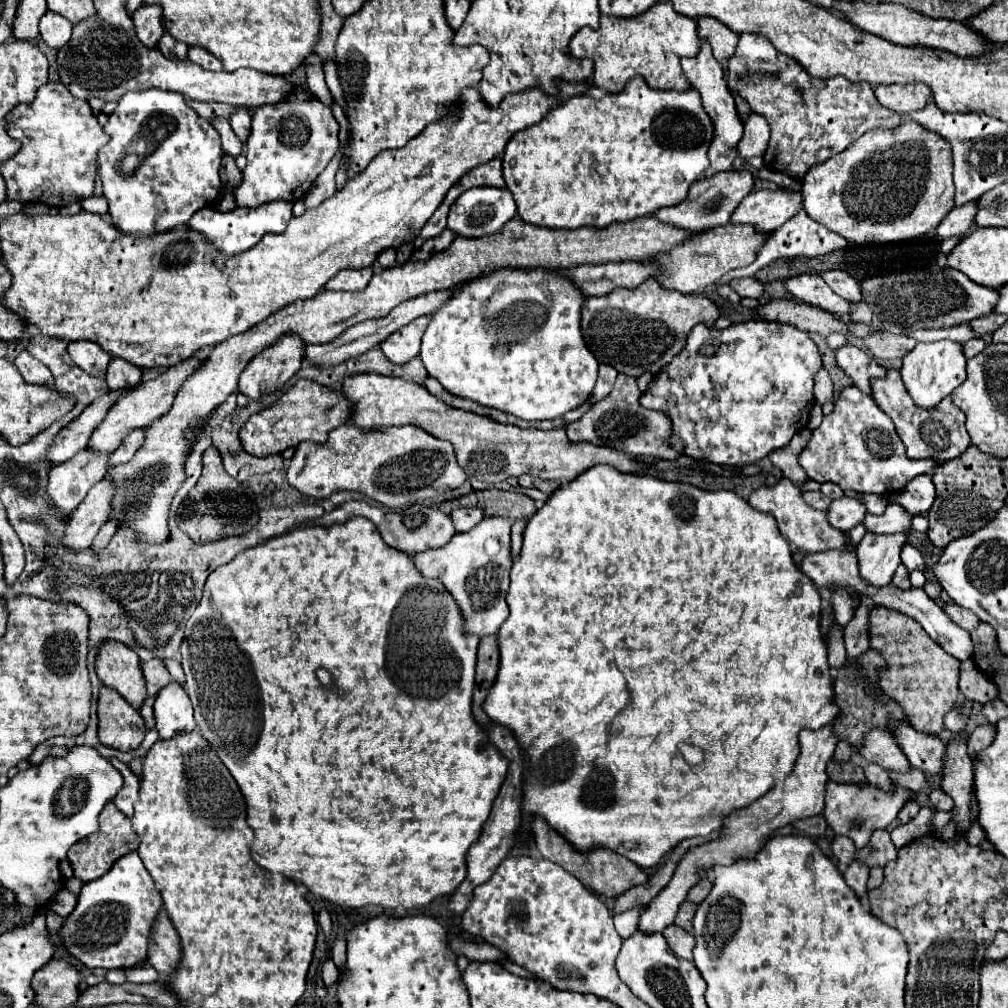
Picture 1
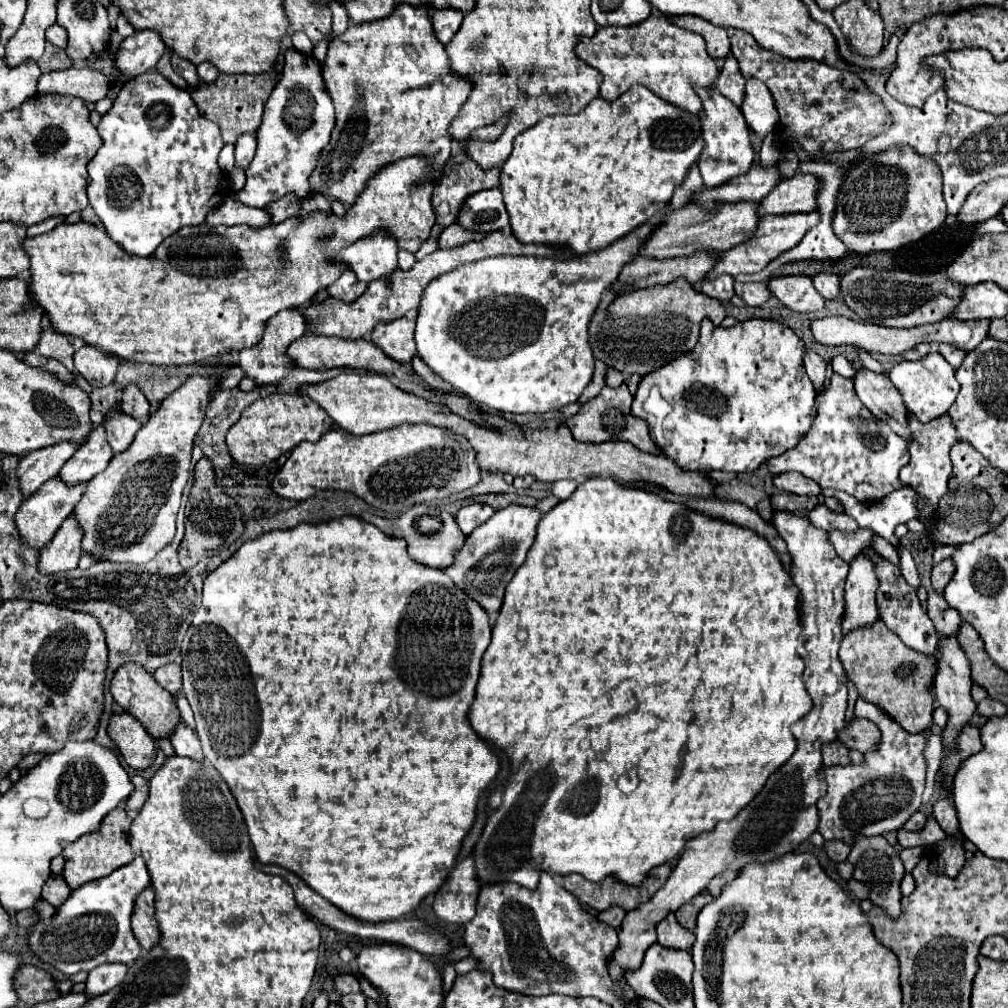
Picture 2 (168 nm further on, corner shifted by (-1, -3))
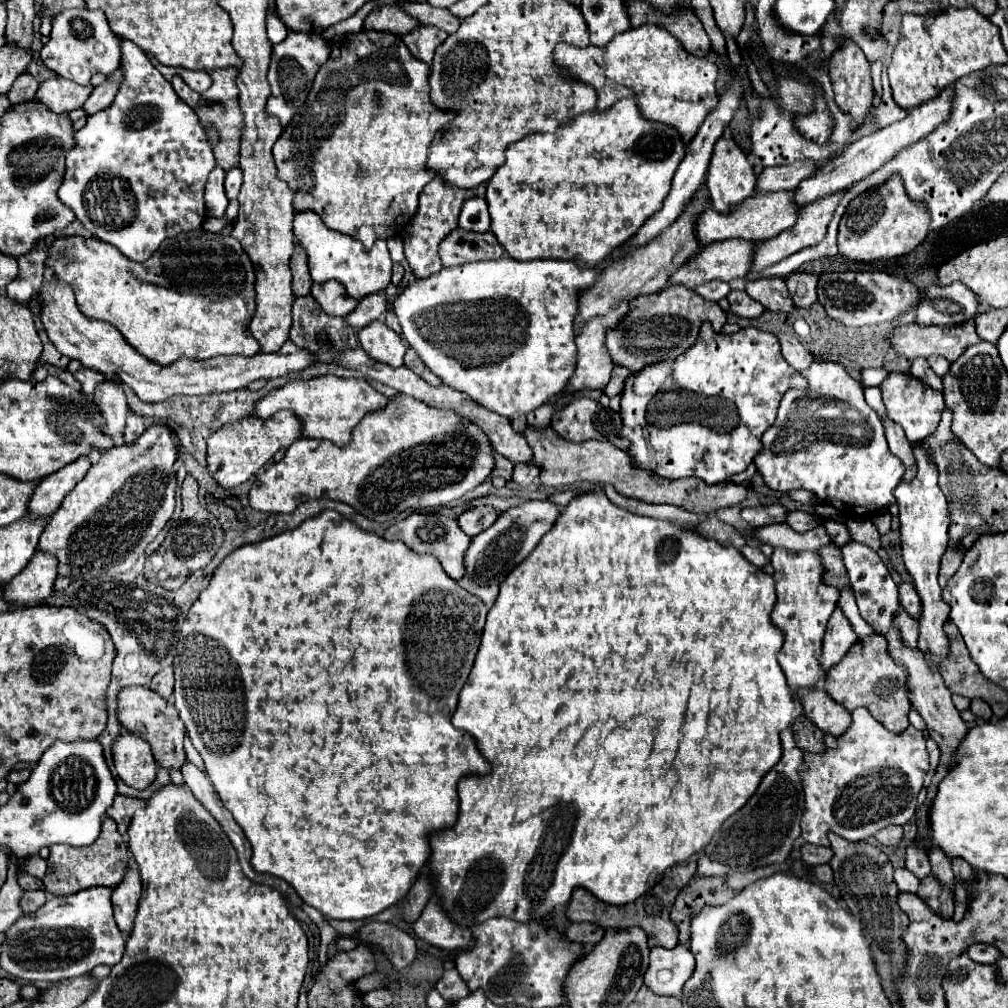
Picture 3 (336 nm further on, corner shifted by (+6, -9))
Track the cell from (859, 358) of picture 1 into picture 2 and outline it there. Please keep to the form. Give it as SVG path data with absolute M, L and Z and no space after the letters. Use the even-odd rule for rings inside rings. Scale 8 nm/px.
M859 368L855 380L855 392L859 400L883 420L893 432L909 440L911 432L907 430L907 412L899 390L891 384L889 374L879 374L867 368Z

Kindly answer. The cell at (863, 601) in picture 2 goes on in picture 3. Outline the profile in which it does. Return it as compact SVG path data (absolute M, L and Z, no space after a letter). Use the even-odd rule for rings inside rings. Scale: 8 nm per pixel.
M836 608L828 620L828 628L822 640L822 656L818 658L820 668L828 672L832 666L836 666L856 640L858 636L854 634L850 622L844 618L840 608Z

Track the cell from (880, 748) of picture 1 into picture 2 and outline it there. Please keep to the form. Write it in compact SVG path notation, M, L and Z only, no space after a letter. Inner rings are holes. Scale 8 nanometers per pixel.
M855 718L841 734L839 740L849 748L849 750L859 750L859 752L871 752L879 746L881 742L881 730L877 728L877 724L863 720L863 718Z

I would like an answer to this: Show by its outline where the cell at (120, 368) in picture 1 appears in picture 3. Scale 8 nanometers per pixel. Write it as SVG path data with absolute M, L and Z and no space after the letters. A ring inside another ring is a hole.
M128 414L128 418L126 418L126 428L124 428L124 442L126 444L134 444L140 436L142 436L142 432L146 430L146 426L144 426L144 418L142 416L136 416L136 414Z

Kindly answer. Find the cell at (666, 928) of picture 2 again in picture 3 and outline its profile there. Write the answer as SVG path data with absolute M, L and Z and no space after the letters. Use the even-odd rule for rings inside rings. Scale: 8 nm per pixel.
M688 860L684 864L674 866L672 870L666 872L666 876L662 878L660 884L656 884L648 894L644 894L642 898L638 898L632 904L626 906L610 906L600 902L596 896L592 896L588 890L584 888L576 888L572 894L572 900L566 908L566 916L570 918L570 922L590 922L596 924L604 930L616 930L616 928L628 928L628 926L640 926L646 934L648 934L648 946L664 946L664 948L674 948L678 944L678 928L672 924L670 920L670 908L678 896L678 892L688 884L688 880L694 876L696 872L696 860Z

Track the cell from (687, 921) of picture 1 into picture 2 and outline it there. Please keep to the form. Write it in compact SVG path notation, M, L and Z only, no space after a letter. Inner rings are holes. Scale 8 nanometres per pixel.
M701 892L699 896L695 896L695 900L691 900L691 902L685 904L685 906L681 906L681 908L675 912L679 924L681 924L683 928L687 928L687 930L693 930L693 928L695 928L695 918L697 918L699 910L701 910L705 904L709 904L711 900L713 900L713 898L711 898L709 894Z

